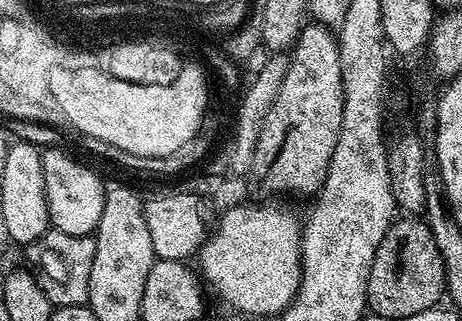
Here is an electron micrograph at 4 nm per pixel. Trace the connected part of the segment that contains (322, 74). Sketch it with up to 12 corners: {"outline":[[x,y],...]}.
{"outline":[[306,23],[249,176],[317,194],[342,119],[339,42]]}

